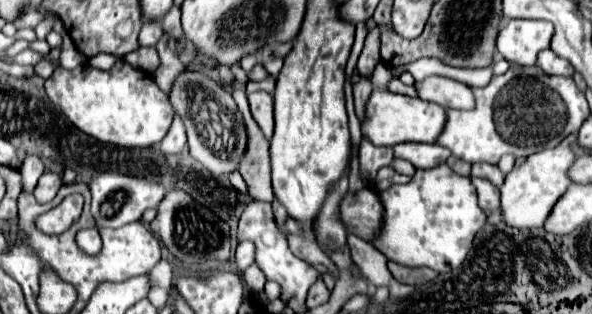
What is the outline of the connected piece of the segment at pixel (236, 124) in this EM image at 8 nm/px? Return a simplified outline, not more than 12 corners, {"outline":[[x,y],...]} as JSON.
{"outline":[[203,70],[171,88],[189,150],[213,176],[247,144],[237,104]]}

